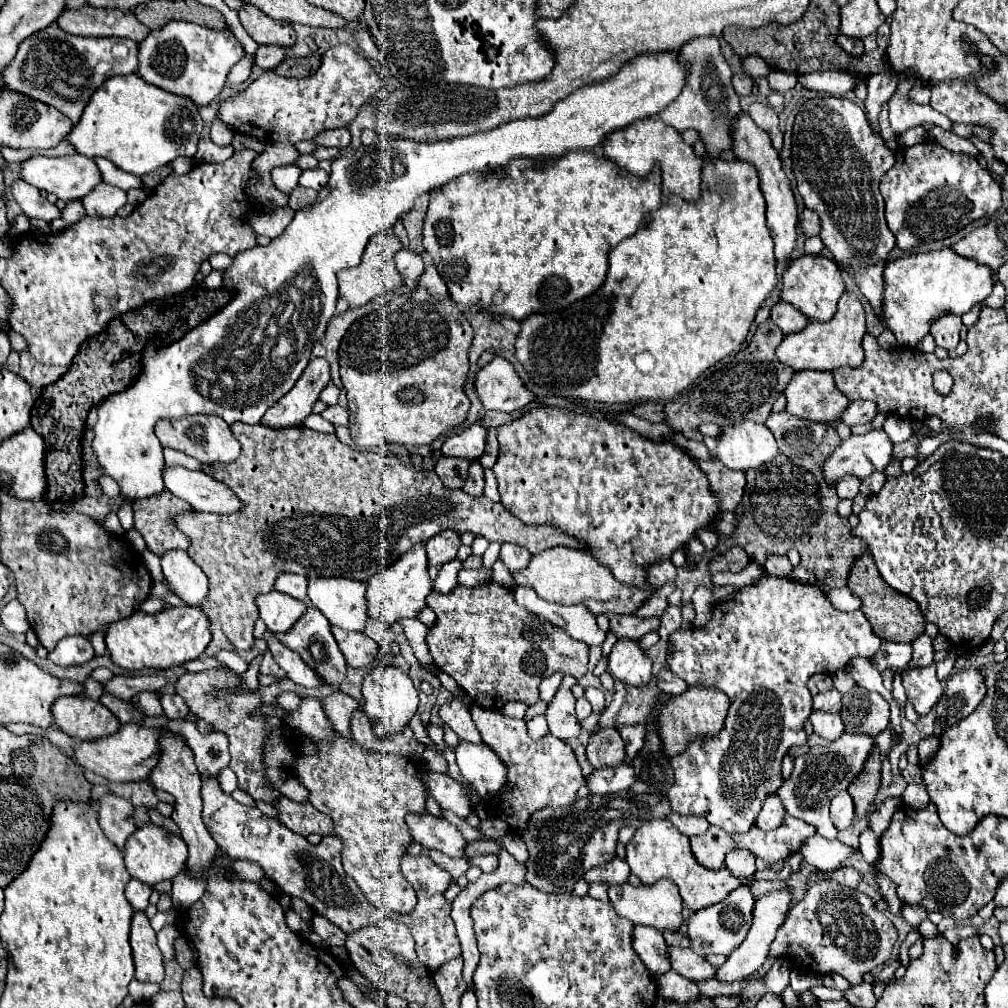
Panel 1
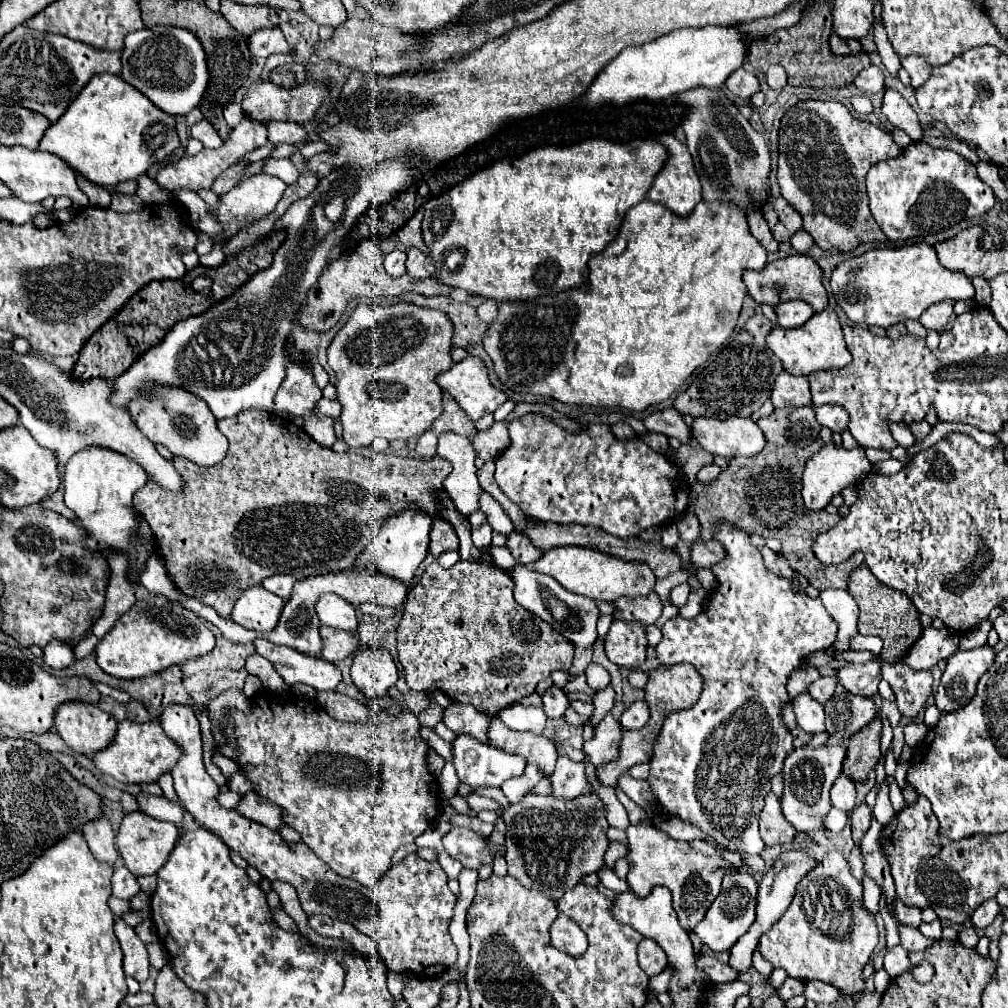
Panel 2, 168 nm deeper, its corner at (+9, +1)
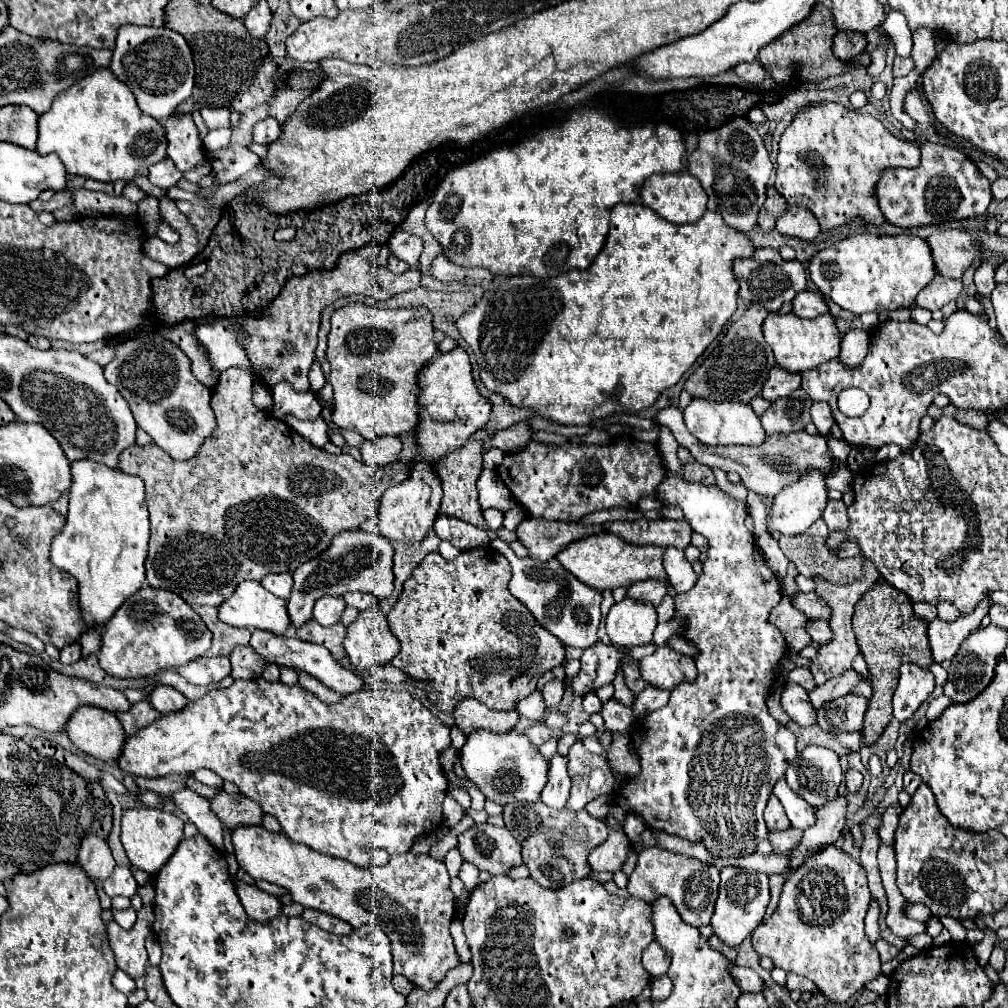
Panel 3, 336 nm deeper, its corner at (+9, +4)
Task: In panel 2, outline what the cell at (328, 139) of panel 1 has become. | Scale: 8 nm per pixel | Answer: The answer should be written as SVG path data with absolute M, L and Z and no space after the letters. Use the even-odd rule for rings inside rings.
M268 123L268 139L274 145L282 145L282 143L306 143L308 141L308 133L296 125L296 123Z

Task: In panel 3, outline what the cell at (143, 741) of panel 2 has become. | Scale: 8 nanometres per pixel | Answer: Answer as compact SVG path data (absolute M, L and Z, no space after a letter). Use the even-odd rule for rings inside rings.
M254 678L254 680L234 680L230 688L212 688L208 690L202 698L190 700L188 706L184 706L180 712L166 714L152 722L150 726L142 728L136 736L126 738L124 752L118 758L118 766L122 772L128 772L132 776L146 776L146 778L156 778L156 776L166 776L166 774L192 774L200 768L208 768L216 772L222 780L228 780L240 788L244 796L254 800L266 814L272 814L284 834L300 844L310 846L312 850L334 856L334 858L344 858L356 866L368 868L372 866L372 852L374 850L386 850L390 856L402 854L412 848L414 840L422 836L424 832L430 834L442 824L442 802L446 798L448 790L448 780L446 774L438 762L440 754L450 746L450 726L446 726L438 716L434 716L418 698L410 696L406 690L366 690L366 692L356 692L342 696L336 704L324 704L318 700L314 694L304 690L302 686L286 686L282 682L266 682L264 678Z

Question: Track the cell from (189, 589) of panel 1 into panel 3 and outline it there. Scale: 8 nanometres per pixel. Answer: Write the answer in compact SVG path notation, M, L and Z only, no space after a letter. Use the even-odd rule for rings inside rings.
M364 528L342 530L330 542L330 546L316 558L304 562L292 576L294 588L288 600L288 614L292 624L298 628L306 620L312 618L312 604L324 594L344 594L348 590L370 592L376 598L386 598L394 590L394 574L392 574L392 544L380 536L370 534Z

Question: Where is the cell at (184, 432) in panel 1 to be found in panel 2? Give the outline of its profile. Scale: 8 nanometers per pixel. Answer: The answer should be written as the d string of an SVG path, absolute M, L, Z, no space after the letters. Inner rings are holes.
M164 389L164 391L152 391L152 395L136 399L130 407L130 415L138 429L156 445L164 445L170 453L182 455L194 463L200 465L216 465L224 459L228 451L226 437L218 431L216 419L210 411L210 407L194 397L192 393L186 393L182 389Z

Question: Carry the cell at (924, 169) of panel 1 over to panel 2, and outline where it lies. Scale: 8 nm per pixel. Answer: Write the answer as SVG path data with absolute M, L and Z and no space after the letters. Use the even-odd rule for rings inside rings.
M924 141L910 143L902 155L876 163L866 175L870 211L888 241L926 237L954 223L984 215L996 203L992 189L976 175L976 167L948 149L932 149Z

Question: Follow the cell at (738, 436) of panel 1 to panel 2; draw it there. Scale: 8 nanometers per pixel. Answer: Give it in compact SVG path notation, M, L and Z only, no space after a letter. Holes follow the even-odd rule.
M698 417L692 425L694 437L712 455L722 455L728 461L732 457L754 457L764 445L764 433L752 419L708 419Z

